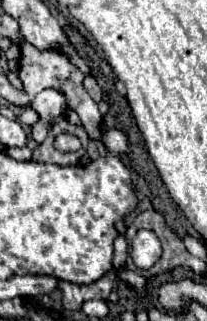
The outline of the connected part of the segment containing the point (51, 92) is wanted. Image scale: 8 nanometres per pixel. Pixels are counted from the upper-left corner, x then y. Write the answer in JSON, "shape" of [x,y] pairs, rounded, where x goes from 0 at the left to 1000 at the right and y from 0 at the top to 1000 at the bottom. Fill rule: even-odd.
{"shape":[[[217,277],[159,308],[150,333],[198,358],[208,377],[266,383],[304,364],[304,346],[324,340],[324,321],[314,321],[304,290],[266,283],[266,277]]]}

